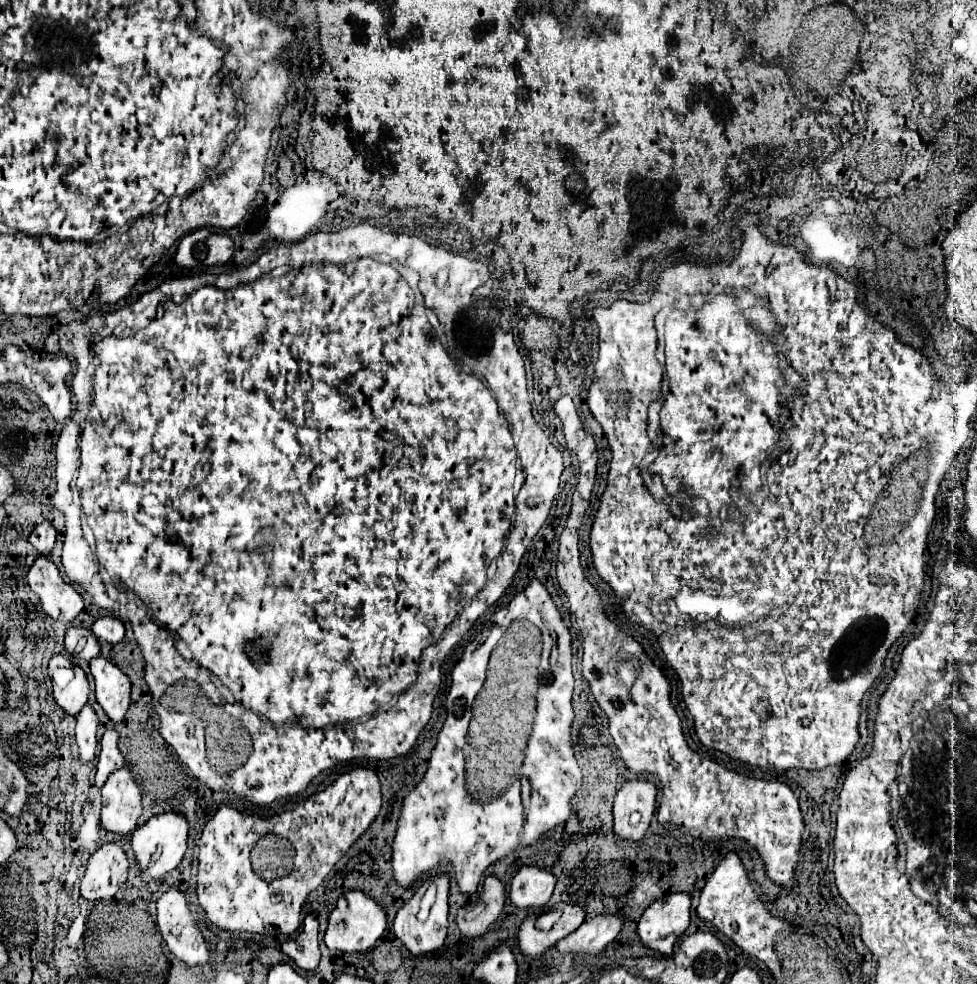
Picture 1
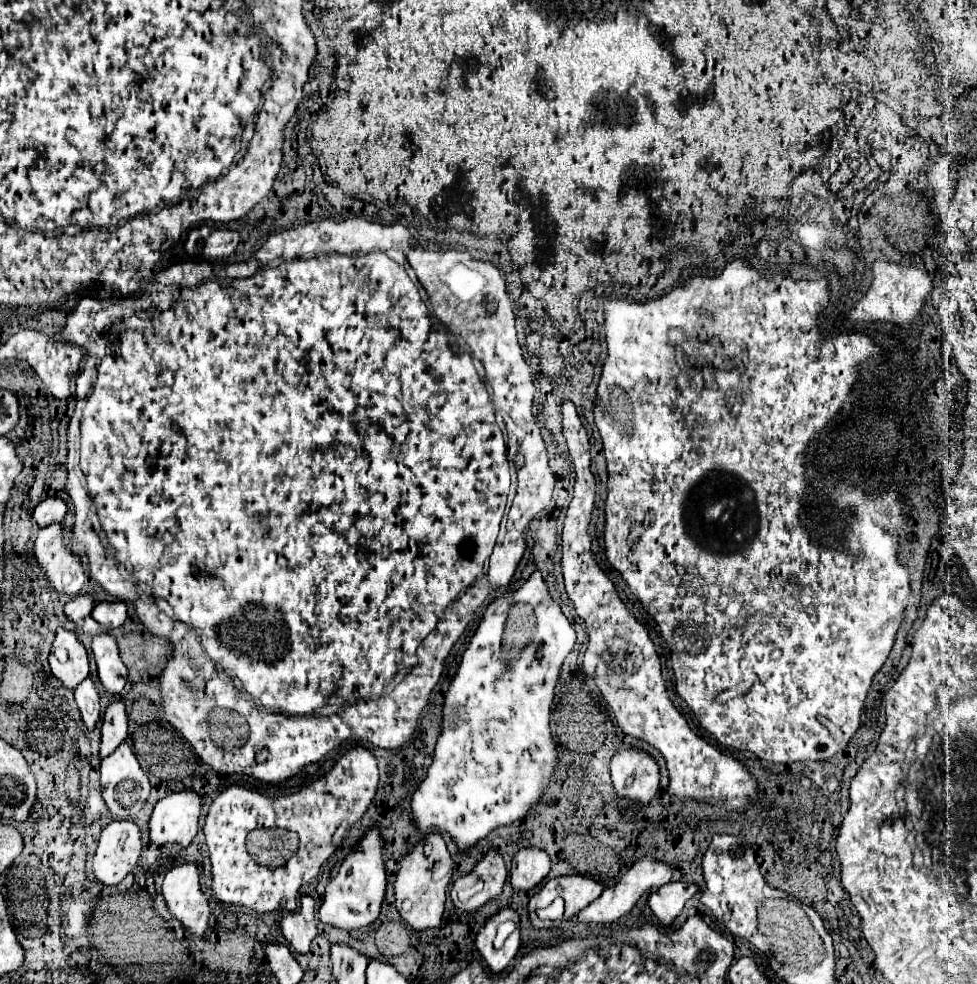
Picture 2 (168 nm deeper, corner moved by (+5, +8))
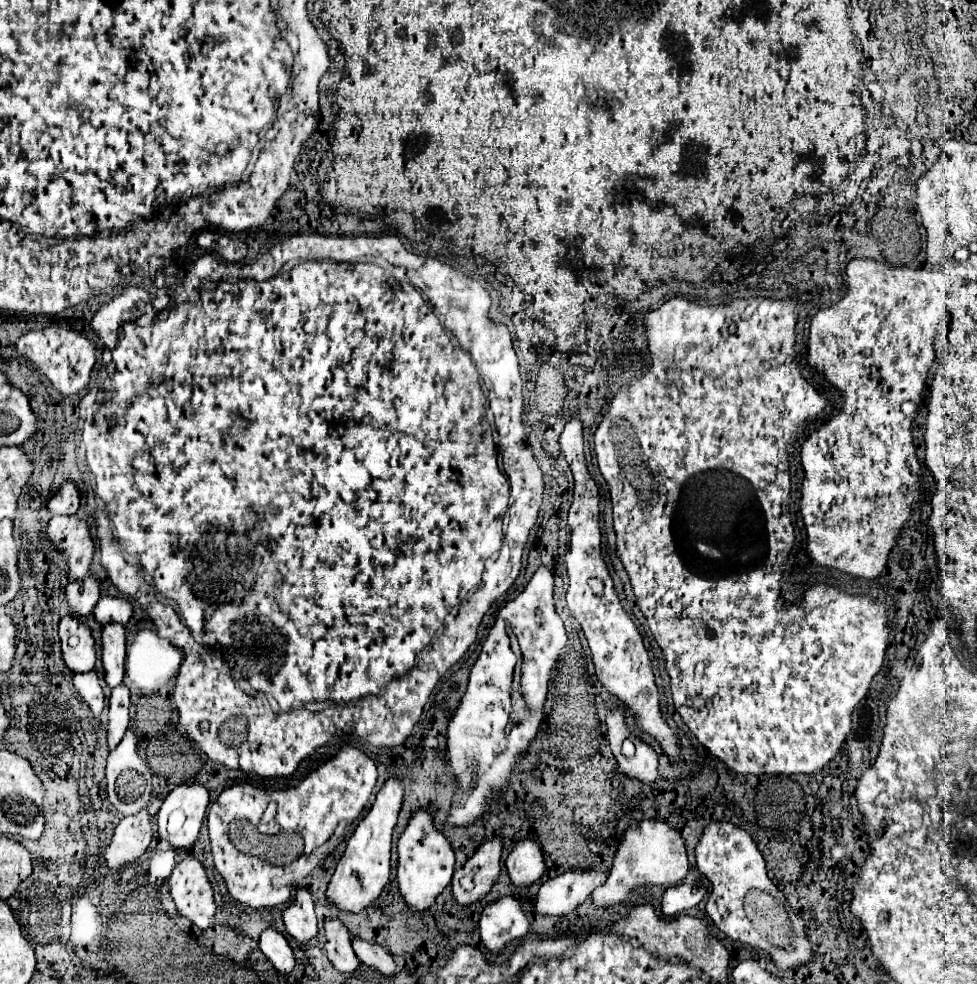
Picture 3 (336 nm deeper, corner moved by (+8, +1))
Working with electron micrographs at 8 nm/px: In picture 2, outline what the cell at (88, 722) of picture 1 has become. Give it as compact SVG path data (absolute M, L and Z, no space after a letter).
M87 677L75 687L75 699L77 699L77 705L81 709L87 729L95 729L95 723L101 717L101 705L99 705L99 691L91 677Z

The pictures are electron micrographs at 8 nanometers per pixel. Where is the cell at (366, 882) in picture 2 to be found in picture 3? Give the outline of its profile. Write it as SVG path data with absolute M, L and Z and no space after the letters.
M390 778L378 792L366 818L358 824L352 838L348 840L346 852L340 858L336 872L328 884L326 900L336 910L348 914L360 914L362 910L372 906L372 902L378 900L378 896L382 894L390 878L390 842L400 806L402 806L402 784L398 782L398 778Z

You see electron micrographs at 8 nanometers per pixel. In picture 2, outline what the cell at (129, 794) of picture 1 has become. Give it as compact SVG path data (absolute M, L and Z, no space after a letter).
M123 741L107 759L103 759L103 763L101 763L101 789L103 789L103 799L115 817L133 819L139 813L139 809L143 807L143 803L147 801L149 791L151 791L151 781L127 741Z

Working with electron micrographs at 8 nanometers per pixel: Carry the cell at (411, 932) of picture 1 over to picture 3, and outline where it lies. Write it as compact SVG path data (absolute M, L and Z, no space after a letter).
M418 810L398 842L396 880L404 902L416 912L426 912L436 904L438 894L450 884L452 872L454 872L454 852L450 848L450 842L432 826L430 812Z

